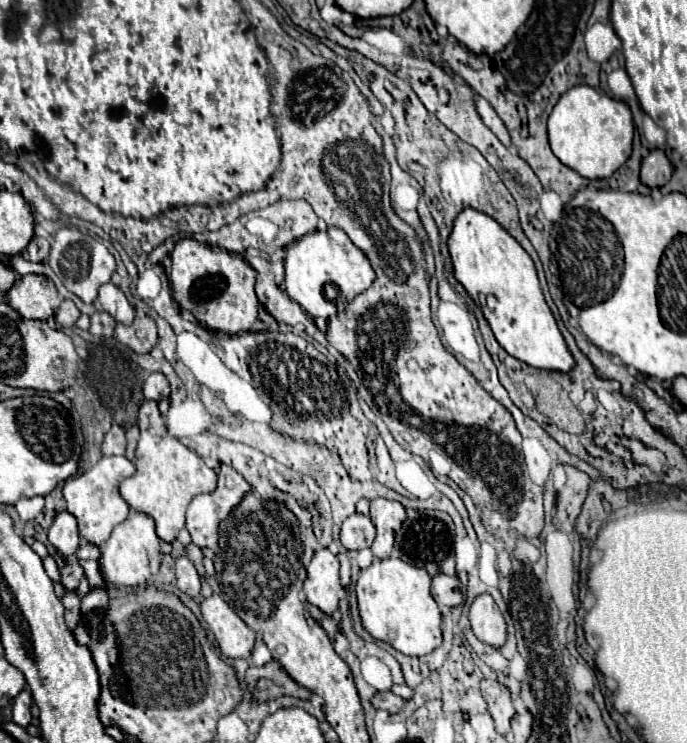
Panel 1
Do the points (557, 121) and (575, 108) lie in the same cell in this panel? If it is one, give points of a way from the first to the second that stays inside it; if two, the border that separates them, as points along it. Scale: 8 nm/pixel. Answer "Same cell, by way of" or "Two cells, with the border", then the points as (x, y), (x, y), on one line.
Same cell, by way of (568, 115)

